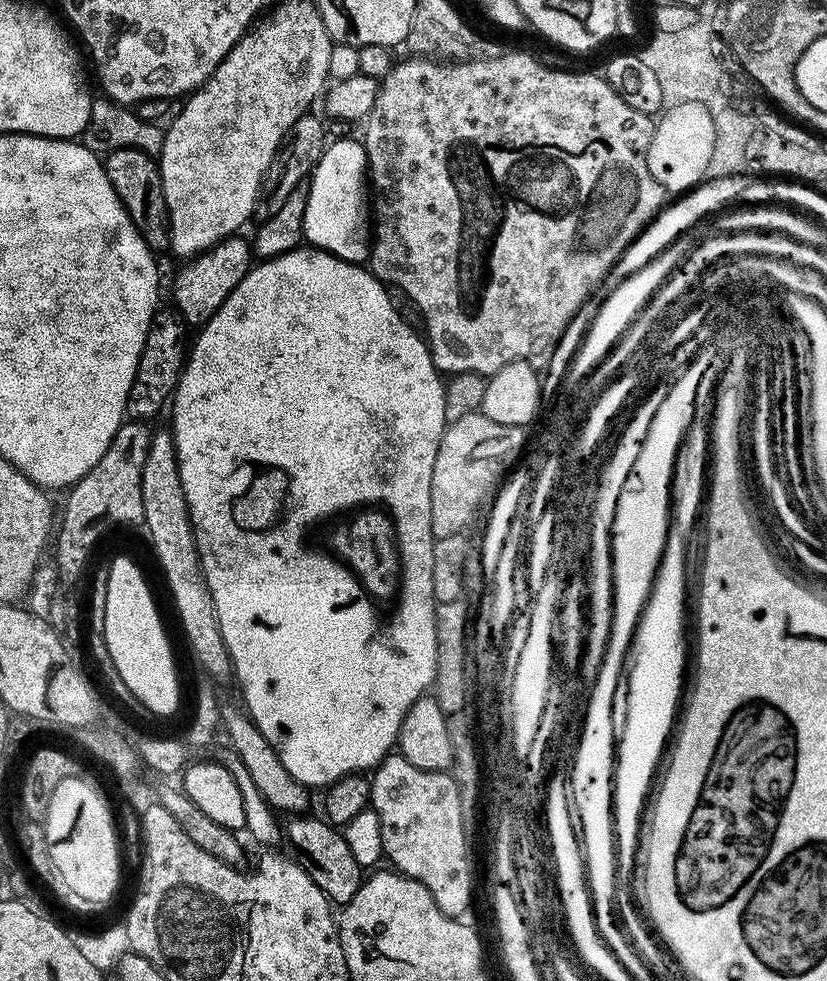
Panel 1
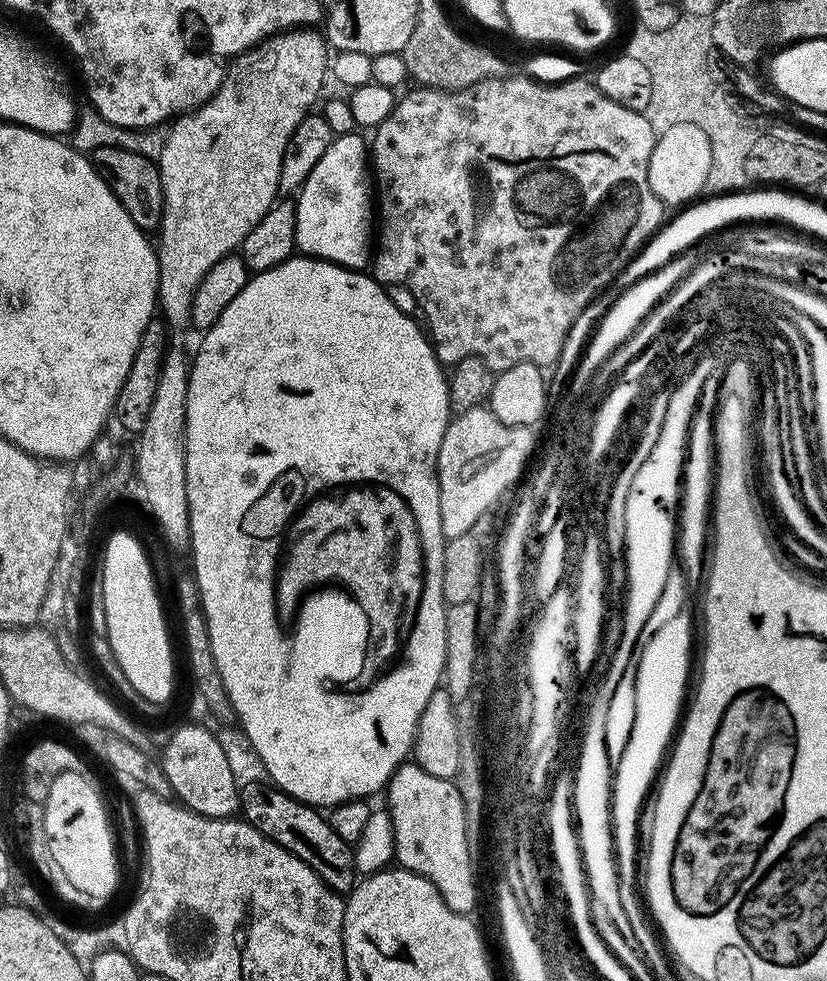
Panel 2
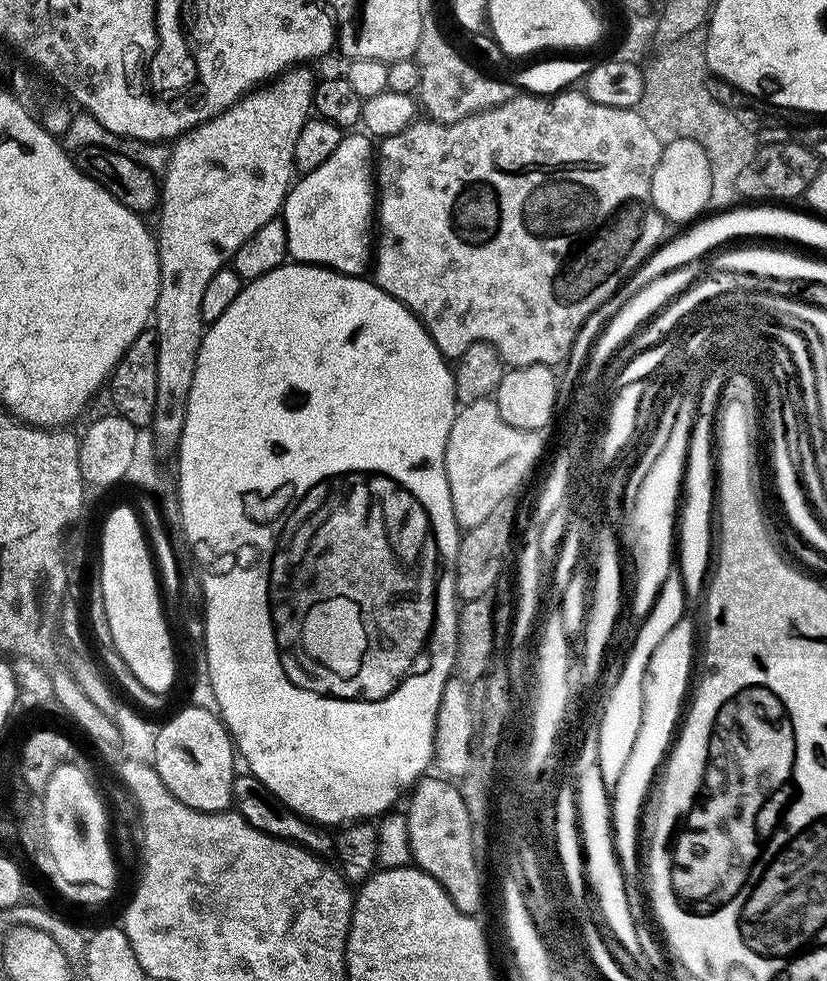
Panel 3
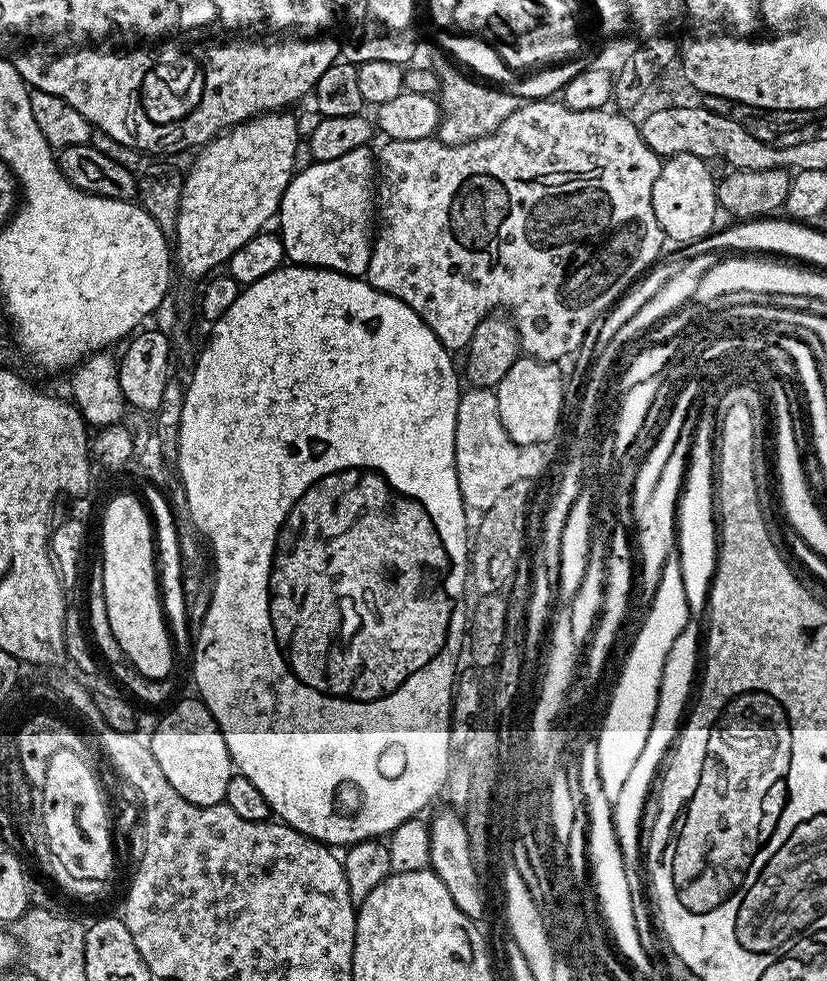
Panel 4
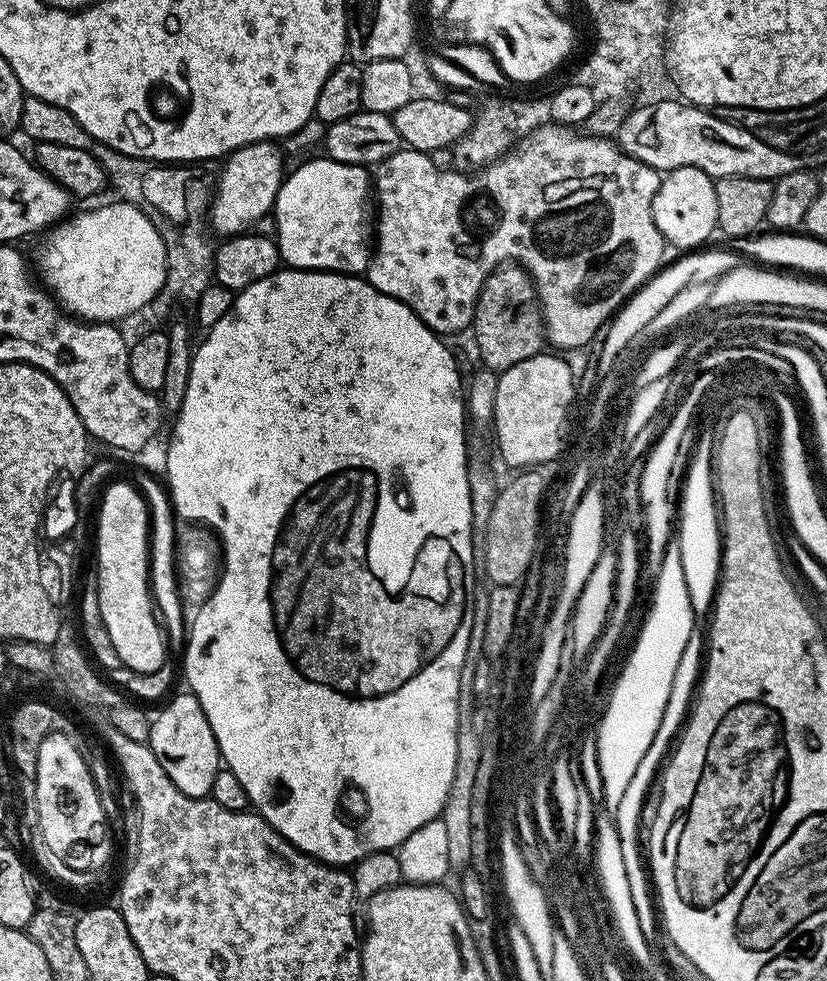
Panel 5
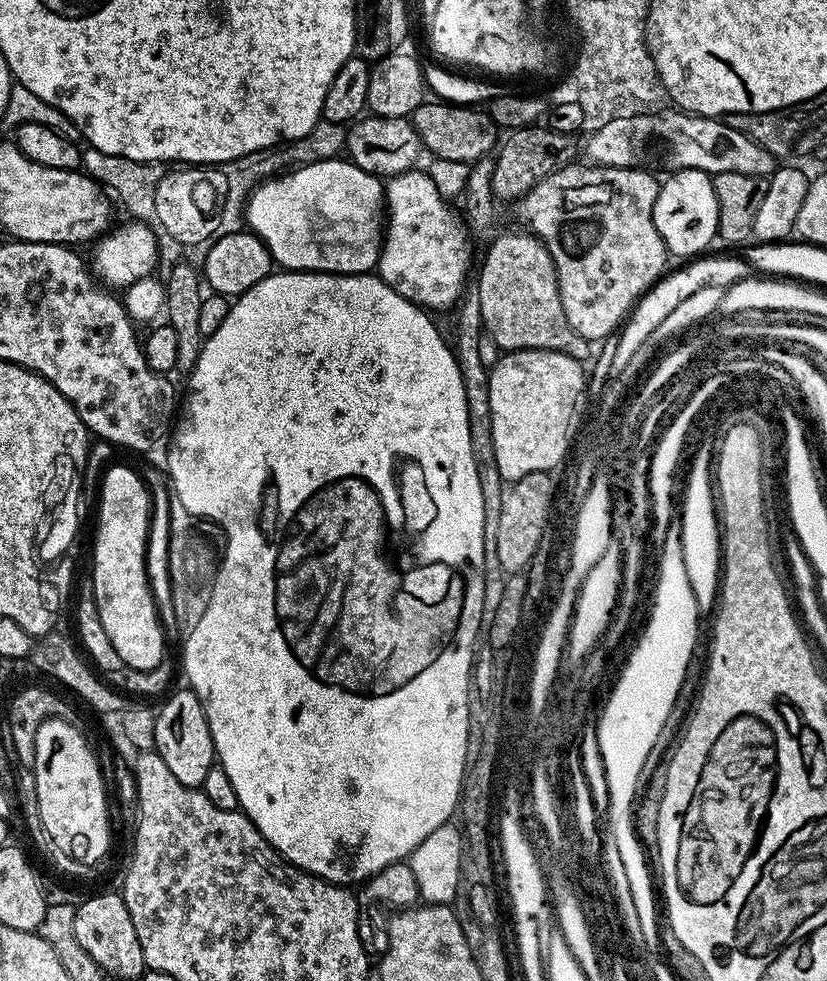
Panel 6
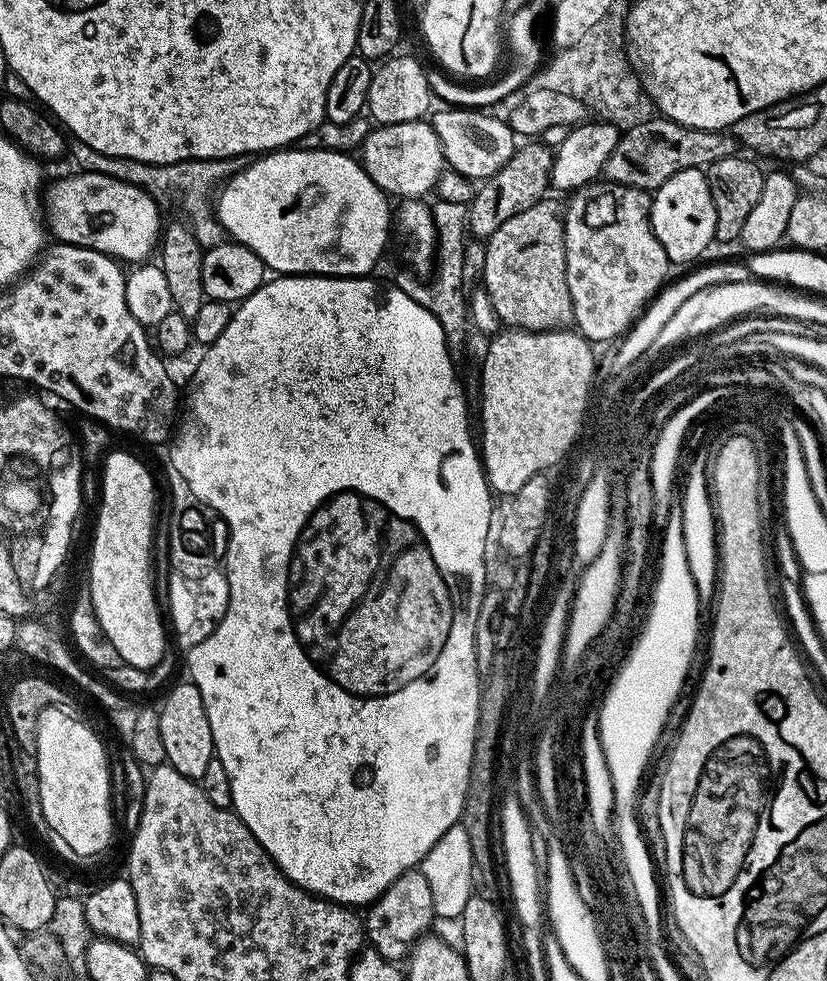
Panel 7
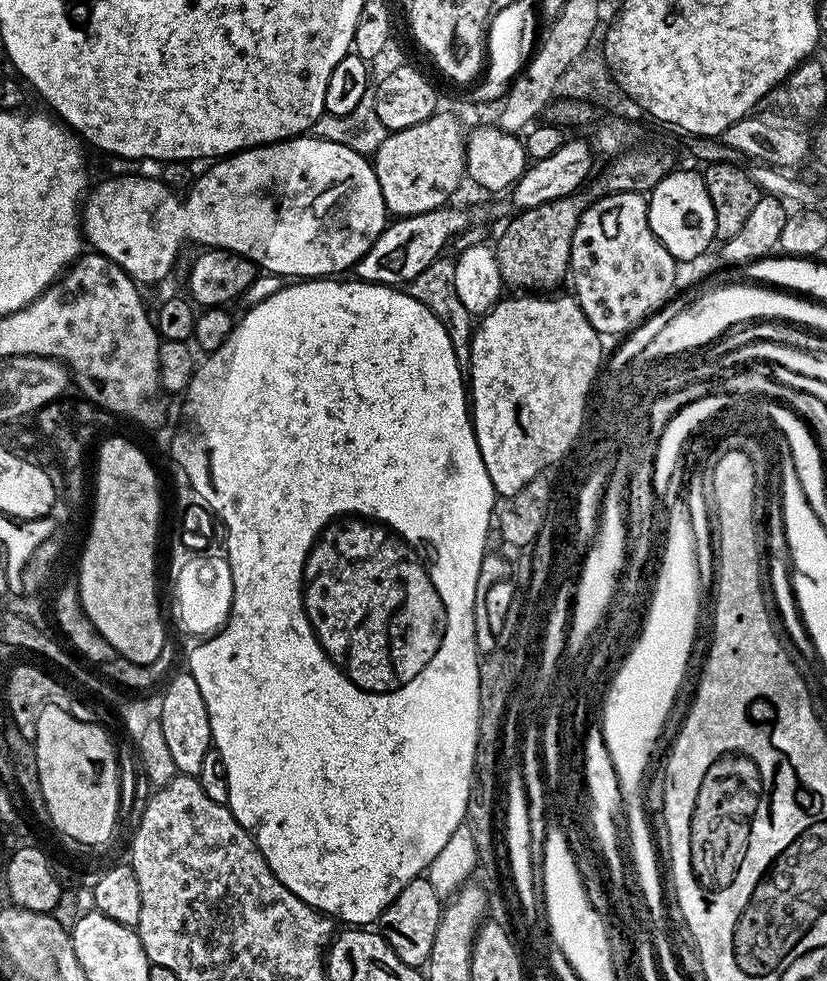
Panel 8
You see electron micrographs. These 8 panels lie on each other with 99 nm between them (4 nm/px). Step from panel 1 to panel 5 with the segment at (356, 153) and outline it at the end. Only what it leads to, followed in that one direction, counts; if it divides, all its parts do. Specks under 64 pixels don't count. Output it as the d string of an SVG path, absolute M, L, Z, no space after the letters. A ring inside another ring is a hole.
M321 158L308 160L301 168L287 173L276 195L276 232L274 239L280 247L280 259L296 270L319 270L345 274L367 273L374 251L374 212L368 209L370 172L359 164L343 164Z

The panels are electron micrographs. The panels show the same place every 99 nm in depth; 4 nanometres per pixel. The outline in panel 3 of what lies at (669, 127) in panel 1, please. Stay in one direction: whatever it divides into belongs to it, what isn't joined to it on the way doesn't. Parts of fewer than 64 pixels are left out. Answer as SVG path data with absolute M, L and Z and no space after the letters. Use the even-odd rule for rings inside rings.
M687 134L669 139L661 147L658 166L652 179L652 201L664 217L676 226L688 226L705 215L712 202L712 164L706 150ZM704 207L706 209L704 209Z

